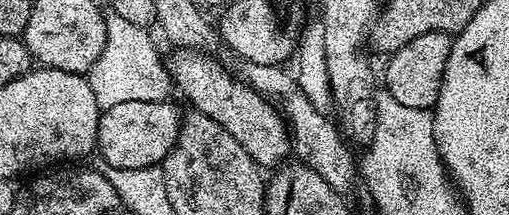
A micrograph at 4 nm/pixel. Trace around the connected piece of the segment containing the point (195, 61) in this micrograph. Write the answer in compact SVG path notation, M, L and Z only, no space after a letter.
M180 52L176 55L176 70L171 71L172 80L177 91L188 97L188 106L191 109L198 110L206 116L210 116L216 123L226 128L226 132L233 136L234 140L241 144L246 150L246 154L250 156L256 164L262 168L272 166L277 167L283 163L291 153L292 141L287 123L279 109L267 97L262 95L258 89L253 88L247 81L239 82L230 71L224 70L224 66L220 62L215 62L212 56L205 56L200 52Z

